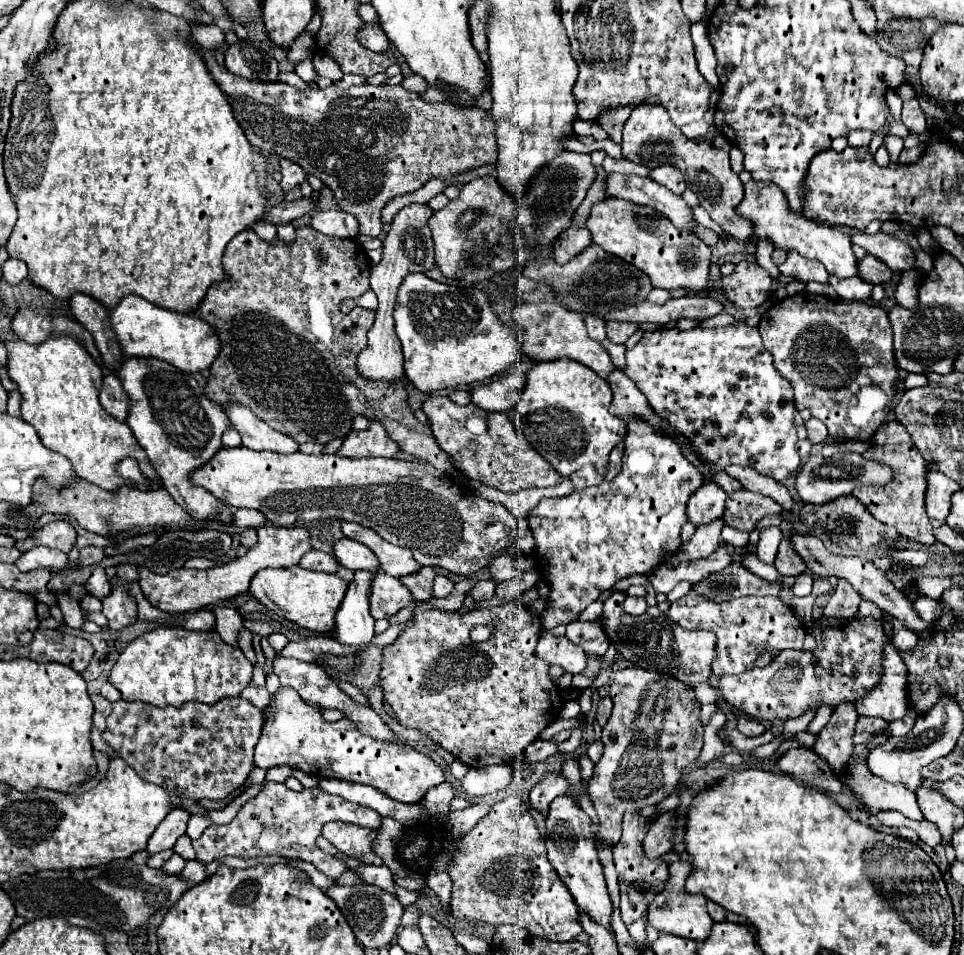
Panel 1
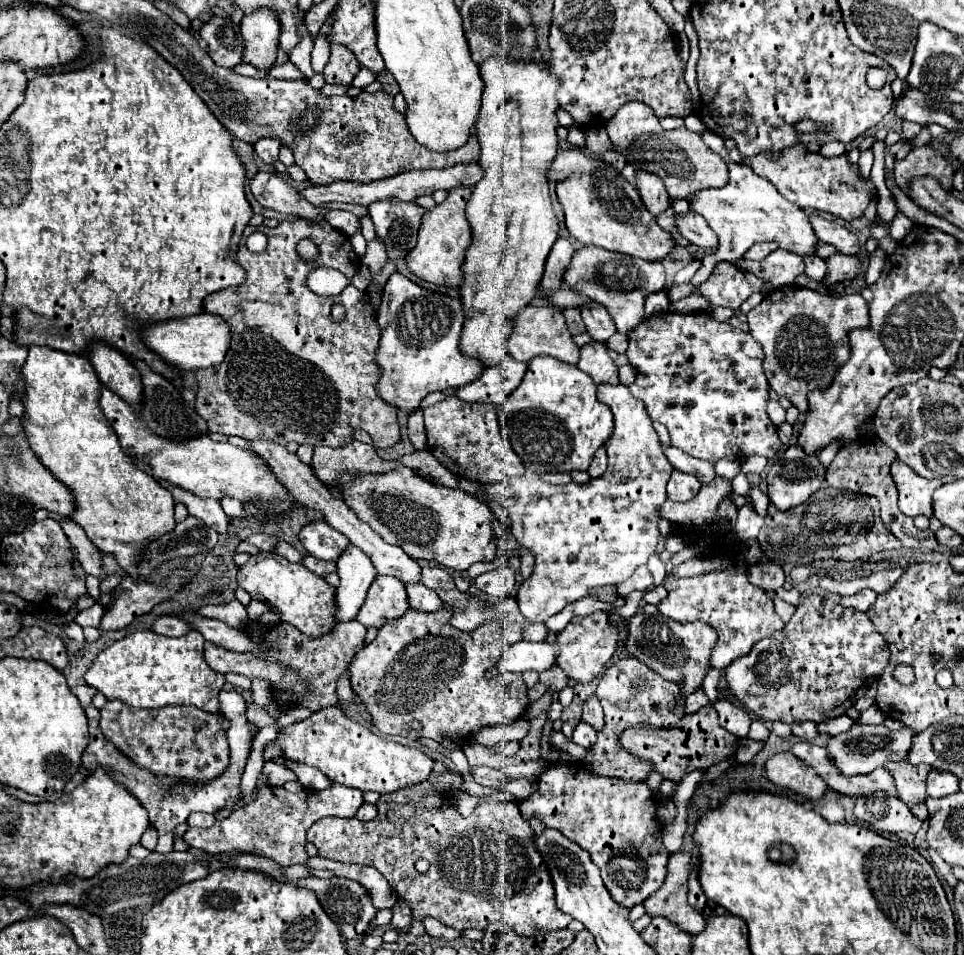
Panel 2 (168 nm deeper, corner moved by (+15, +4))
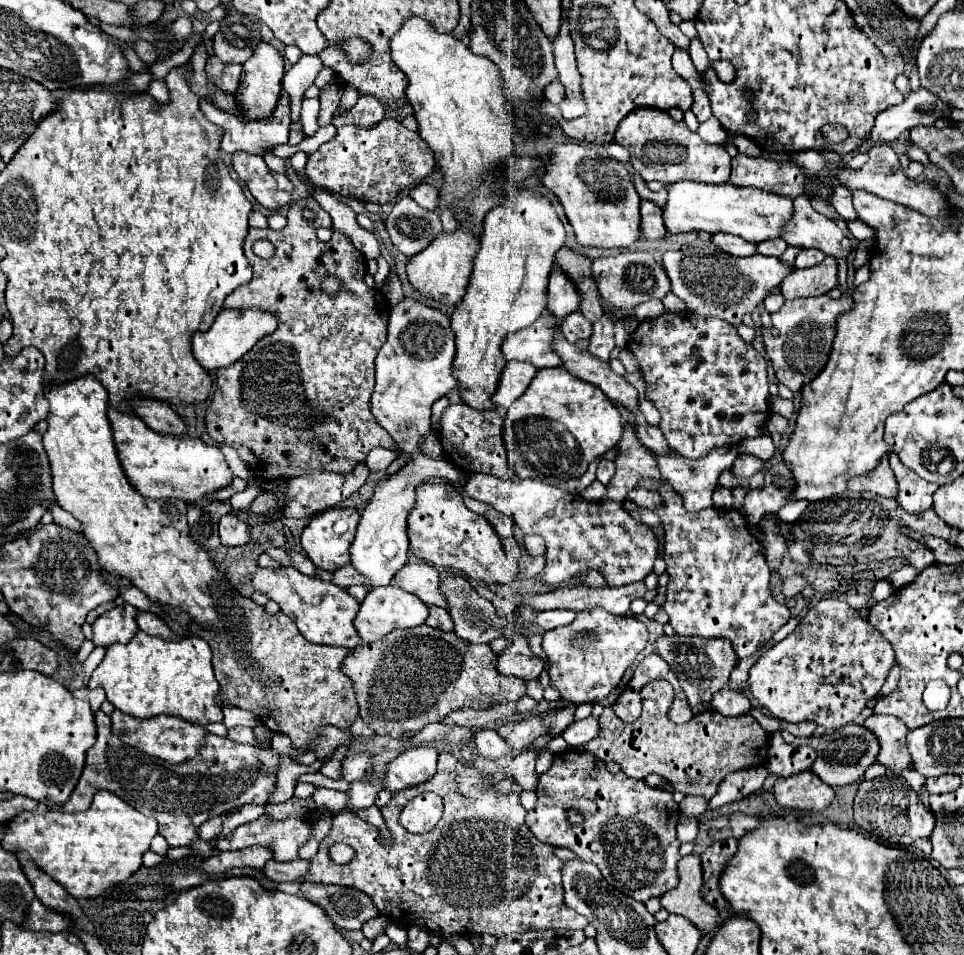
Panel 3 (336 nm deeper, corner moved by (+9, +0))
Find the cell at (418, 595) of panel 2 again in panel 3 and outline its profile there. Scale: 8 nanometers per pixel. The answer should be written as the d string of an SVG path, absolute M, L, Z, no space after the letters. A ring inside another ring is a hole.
M429 607L427 625L435 627L435 629L441 629L441 631L453 631L451 615L445 609L441 609L441 607Z

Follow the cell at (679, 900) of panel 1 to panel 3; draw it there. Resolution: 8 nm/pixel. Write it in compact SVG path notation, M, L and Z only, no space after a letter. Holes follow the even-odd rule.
M687 855L679 861L681 883L661 897L663 909L689 919L697 929L711 933L719 923L719 911L701 897L701 859Z

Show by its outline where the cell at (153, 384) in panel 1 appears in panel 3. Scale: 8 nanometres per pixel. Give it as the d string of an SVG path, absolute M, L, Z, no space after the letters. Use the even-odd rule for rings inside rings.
M225 515L223 521L219 521L219 537L221 543L227 547L239 547L249 543L249 525L239 519L237 515Z

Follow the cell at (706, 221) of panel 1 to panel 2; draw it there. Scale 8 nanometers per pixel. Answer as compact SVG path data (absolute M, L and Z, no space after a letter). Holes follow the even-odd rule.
M757 243L757 245L753 245L743 257L745 257L745 259L751 259L751 261L761 261L761 259L765 259L769 253L773 253L775 249L777 249L775 243Z

